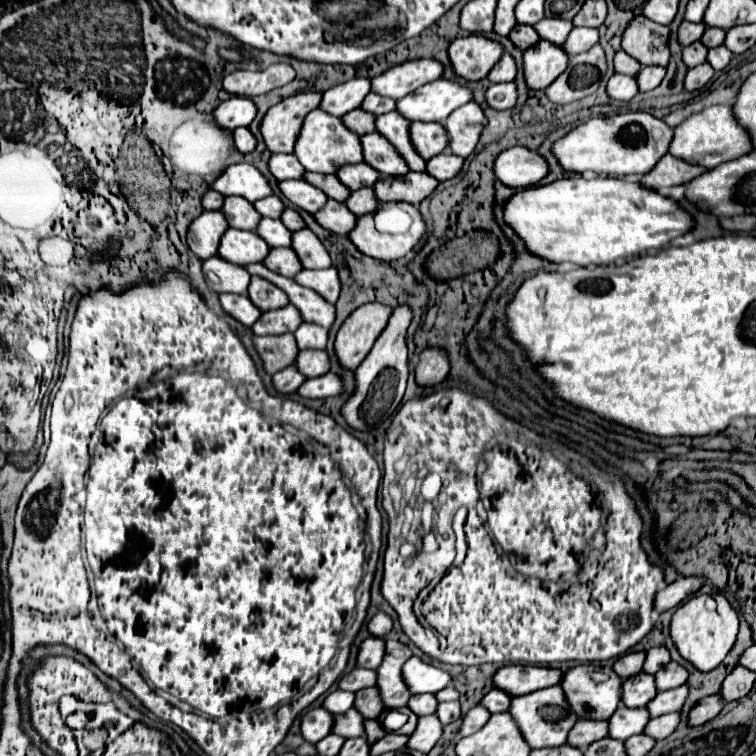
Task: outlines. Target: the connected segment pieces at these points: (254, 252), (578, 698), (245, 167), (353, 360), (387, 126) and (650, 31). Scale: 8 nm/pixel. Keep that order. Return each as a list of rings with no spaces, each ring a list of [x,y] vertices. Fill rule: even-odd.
[[[235,228],[225,230],[225,234],[221,236],[219,250],[217,250],[219,258],[231,264],[239,264],[239,266],[263,262],[267,252],[269,252],[269,246],[255,232],[245,232],[245,230],[235,230]]]
[[[595,664],[571,666],[563,672],[559,686],[565,692],[565,702],[567,702],[569,712],[575,714],[579,720],[607,720],[611,716],[611,712],[615,712],[621,702],[621,678],[611,668],[603,668],[603,666],[595,666]],[[591,670],[601,670],[607,676],[607,680],[593,682],[589,676]]]
[[[233,164],[211,184],[223,196],[241,196],[251,204],[271,194],[271,188],[263,174],[251,164]]]
[[[365,304],[353,312],[335,336],[335,356],[345,370],[355,370],[369,354],[379,332],[385,328],[391,308],[385,304]]]
[[[393,110],[377,116],[375,130],[393,144],[393,148],[405,160],[409,170],[425,172],[425,160],[421,160],[421,156],[413,152],[413,144],[409,144],[409,124],[411,124],[409,120],[405,120],[403,116],[397,116],[397,112]]]
[[[635,16],[621,38],[621,50],[633,56],[639,64],[667,66],[669,62],[669,28],[645,20],[645,16]]]

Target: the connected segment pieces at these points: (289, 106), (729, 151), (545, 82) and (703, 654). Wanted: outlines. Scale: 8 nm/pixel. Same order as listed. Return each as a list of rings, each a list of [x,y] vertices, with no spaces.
[[[299,92],[295,96],[289,96],[285,100],[281,100],[279,104],[271,106],[267,110],[267,114],[263,116],[261,126],[259,126],[267,150],[271,154],[291,154],[293,152],[293,144],[297,140],[297,132],[301,130],[301,120],[305,118],[307,112],[315,110],[319,106],[319,102],[321,102],[321,94],[317,94],[317,92]]]
[[[711,106],[703,112],[691,114],[687,120],[673,128],[673,140],[669,144],[669,154],[709,170],[713,166],[719,166],[721,162],[729,162],[743,154],[749,154],[749,150],[753,150],[749,134],[745,134],[745,130],[737,122],[733,122],[731,106]]]
[[[539,40],[523,52],[523,74],[531,90],[545,90],[565,68],[567,54],[547,40]]]
[[[721,594],[693,596],[671,616],[669,636],[683,660],[691,662],[699,672],[711,672],[723,662],[723,658],[733,648],[737,638],[737,628],[739,628],[737,612],[731,608],[725,596]]]

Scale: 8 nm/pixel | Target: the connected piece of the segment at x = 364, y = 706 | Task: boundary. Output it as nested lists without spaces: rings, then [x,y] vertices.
[[[363,688],[355,694],[355,702],[353,702],[355,710],[359,710],[359,714],[363,718],[377,718],[385,706],[381,704],[379,696],[377,696],[377,688]]]

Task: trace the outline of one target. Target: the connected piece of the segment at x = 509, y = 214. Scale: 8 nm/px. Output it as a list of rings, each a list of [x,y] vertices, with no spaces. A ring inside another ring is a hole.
[[[563,178],[551,184],[533,186],[515,192],[503,204],[503,218],[515,230],[515,234],[525,242],[527,250],[533,256],[539,256],[547,262],[573,262],[577,266],[607,266],[619,258],[635,256],[643,250],[659,250],[667,246],[673,238],[687,234],[693,228],[693,218],[679,208],[673,198],[659,196],[641,184],[621,182],[617,178]]]

